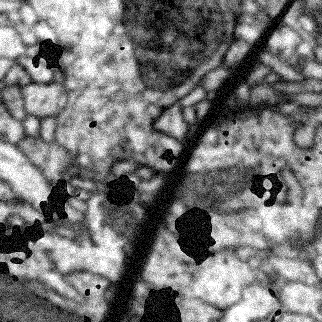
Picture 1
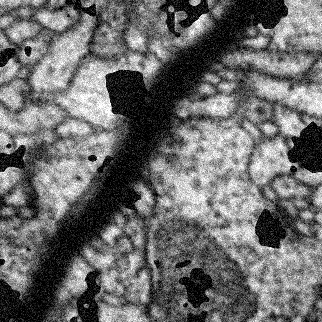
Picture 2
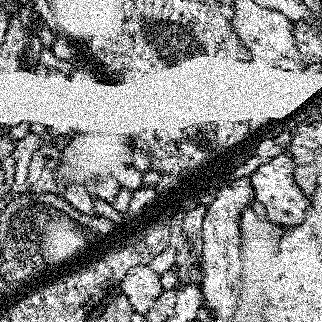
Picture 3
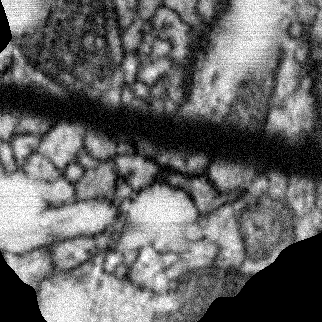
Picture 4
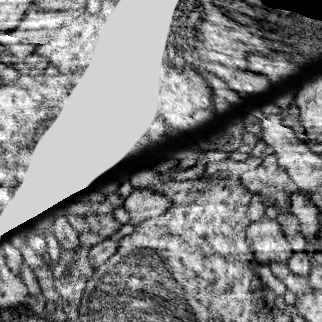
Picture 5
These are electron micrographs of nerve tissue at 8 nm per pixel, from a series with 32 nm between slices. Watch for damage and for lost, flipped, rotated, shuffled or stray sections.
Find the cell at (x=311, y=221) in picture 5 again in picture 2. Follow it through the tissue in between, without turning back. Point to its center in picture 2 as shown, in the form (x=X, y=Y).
(x=291, y=125)

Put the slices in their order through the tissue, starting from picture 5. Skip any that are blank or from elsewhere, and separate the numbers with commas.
5, 3, 1, 4, 2

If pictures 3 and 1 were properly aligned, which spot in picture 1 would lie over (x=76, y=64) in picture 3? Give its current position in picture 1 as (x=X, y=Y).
(x=244, y=98)

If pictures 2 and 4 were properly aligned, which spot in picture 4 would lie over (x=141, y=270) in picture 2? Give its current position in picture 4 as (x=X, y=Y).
(x=126, y=28)

